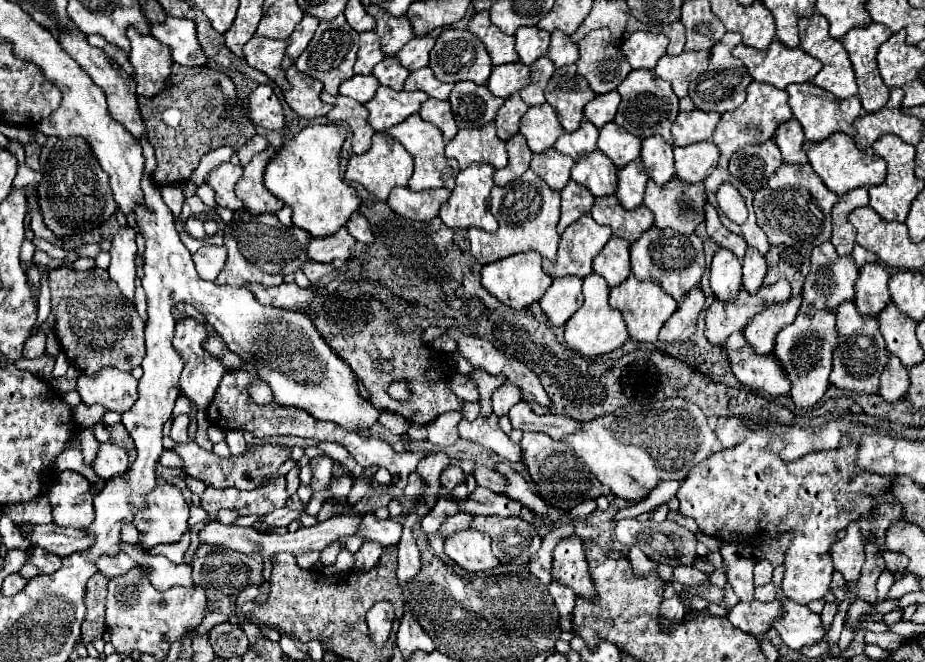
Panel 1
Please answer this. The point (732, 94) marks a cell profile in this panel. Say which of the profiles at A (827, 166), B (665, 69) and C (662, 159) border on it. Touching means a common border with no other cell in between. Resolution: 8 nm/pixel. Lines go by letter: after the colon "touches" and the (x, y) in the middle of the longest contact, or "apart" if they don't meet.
A: apart
B: touches (700, 73)
C: apart

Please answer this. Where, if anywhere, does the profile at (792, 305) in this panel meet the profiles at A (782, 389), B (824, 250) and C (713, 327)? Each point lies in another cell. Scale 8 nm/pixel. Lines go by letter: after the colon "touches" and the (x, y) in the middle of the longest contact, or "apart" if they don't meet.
A: touches (752, 347)
B: touches (800, 303)
C: touches (763, 310)

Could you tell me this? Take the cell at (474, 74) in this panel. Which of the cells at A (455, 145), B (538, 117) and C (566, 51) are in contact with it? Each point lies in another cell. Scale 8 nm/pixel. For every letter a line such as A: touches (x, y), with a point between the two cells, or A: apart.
A: apart
B: apart
C: apart

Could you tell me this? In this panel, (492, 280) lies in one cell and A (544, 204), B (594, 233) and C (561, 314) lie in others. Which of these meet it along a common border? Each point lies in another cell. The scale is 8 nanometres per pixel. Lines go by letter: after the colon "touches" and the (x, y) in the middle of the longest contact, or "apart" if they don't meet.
A: touches (514, 255)
B: touches (545, 271)
C: touches (545, 290)

